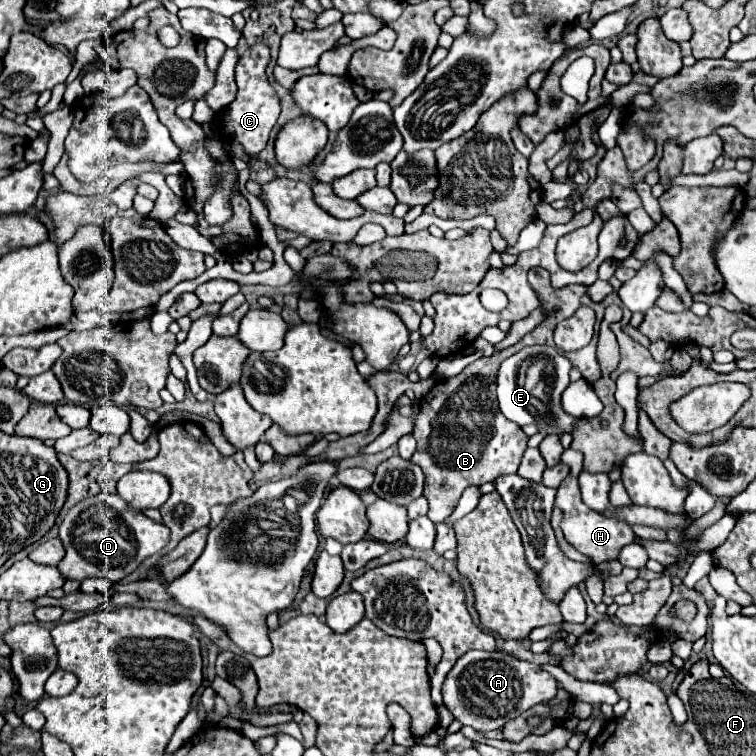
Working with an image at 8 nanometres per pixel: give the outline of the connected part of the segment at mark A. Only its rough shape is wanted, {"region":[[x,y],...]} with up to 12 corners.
{"region":[[469,650],[443,704],[477,732],[557,696],[541,666]]}

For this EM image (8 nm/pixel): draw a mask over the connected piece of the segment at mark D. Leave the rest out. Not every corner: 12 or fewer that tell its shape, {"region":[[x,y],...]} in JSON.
{"region":[[119,494],[67,512],[65,578],[115,584],[169,542]]}

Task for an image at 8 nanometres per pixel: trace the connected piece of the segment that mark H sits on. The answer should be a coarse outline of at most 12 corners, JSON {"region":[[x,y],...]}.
{"region":[[577,476],[557,488],[565,540],[593,566],[635,542],[631,526],[583,504]]}

